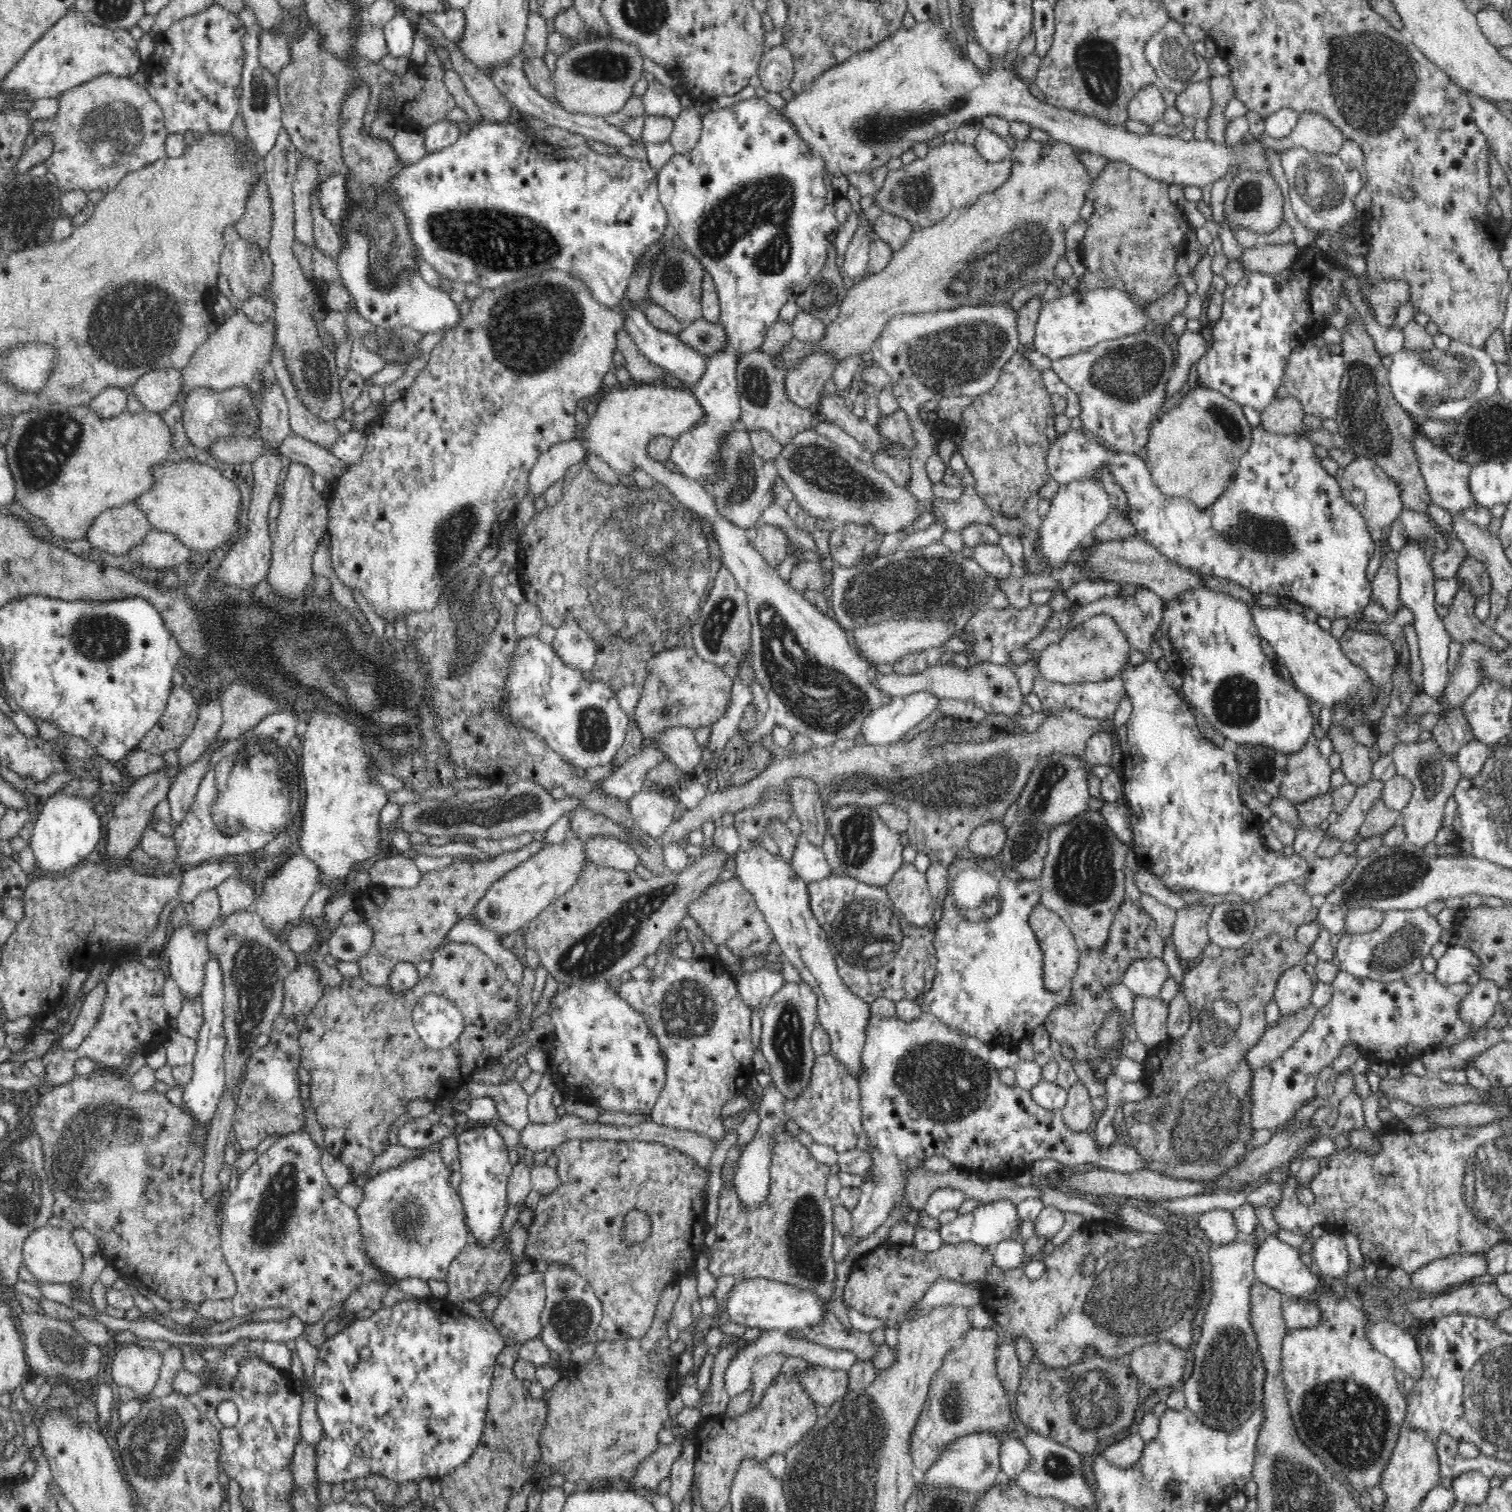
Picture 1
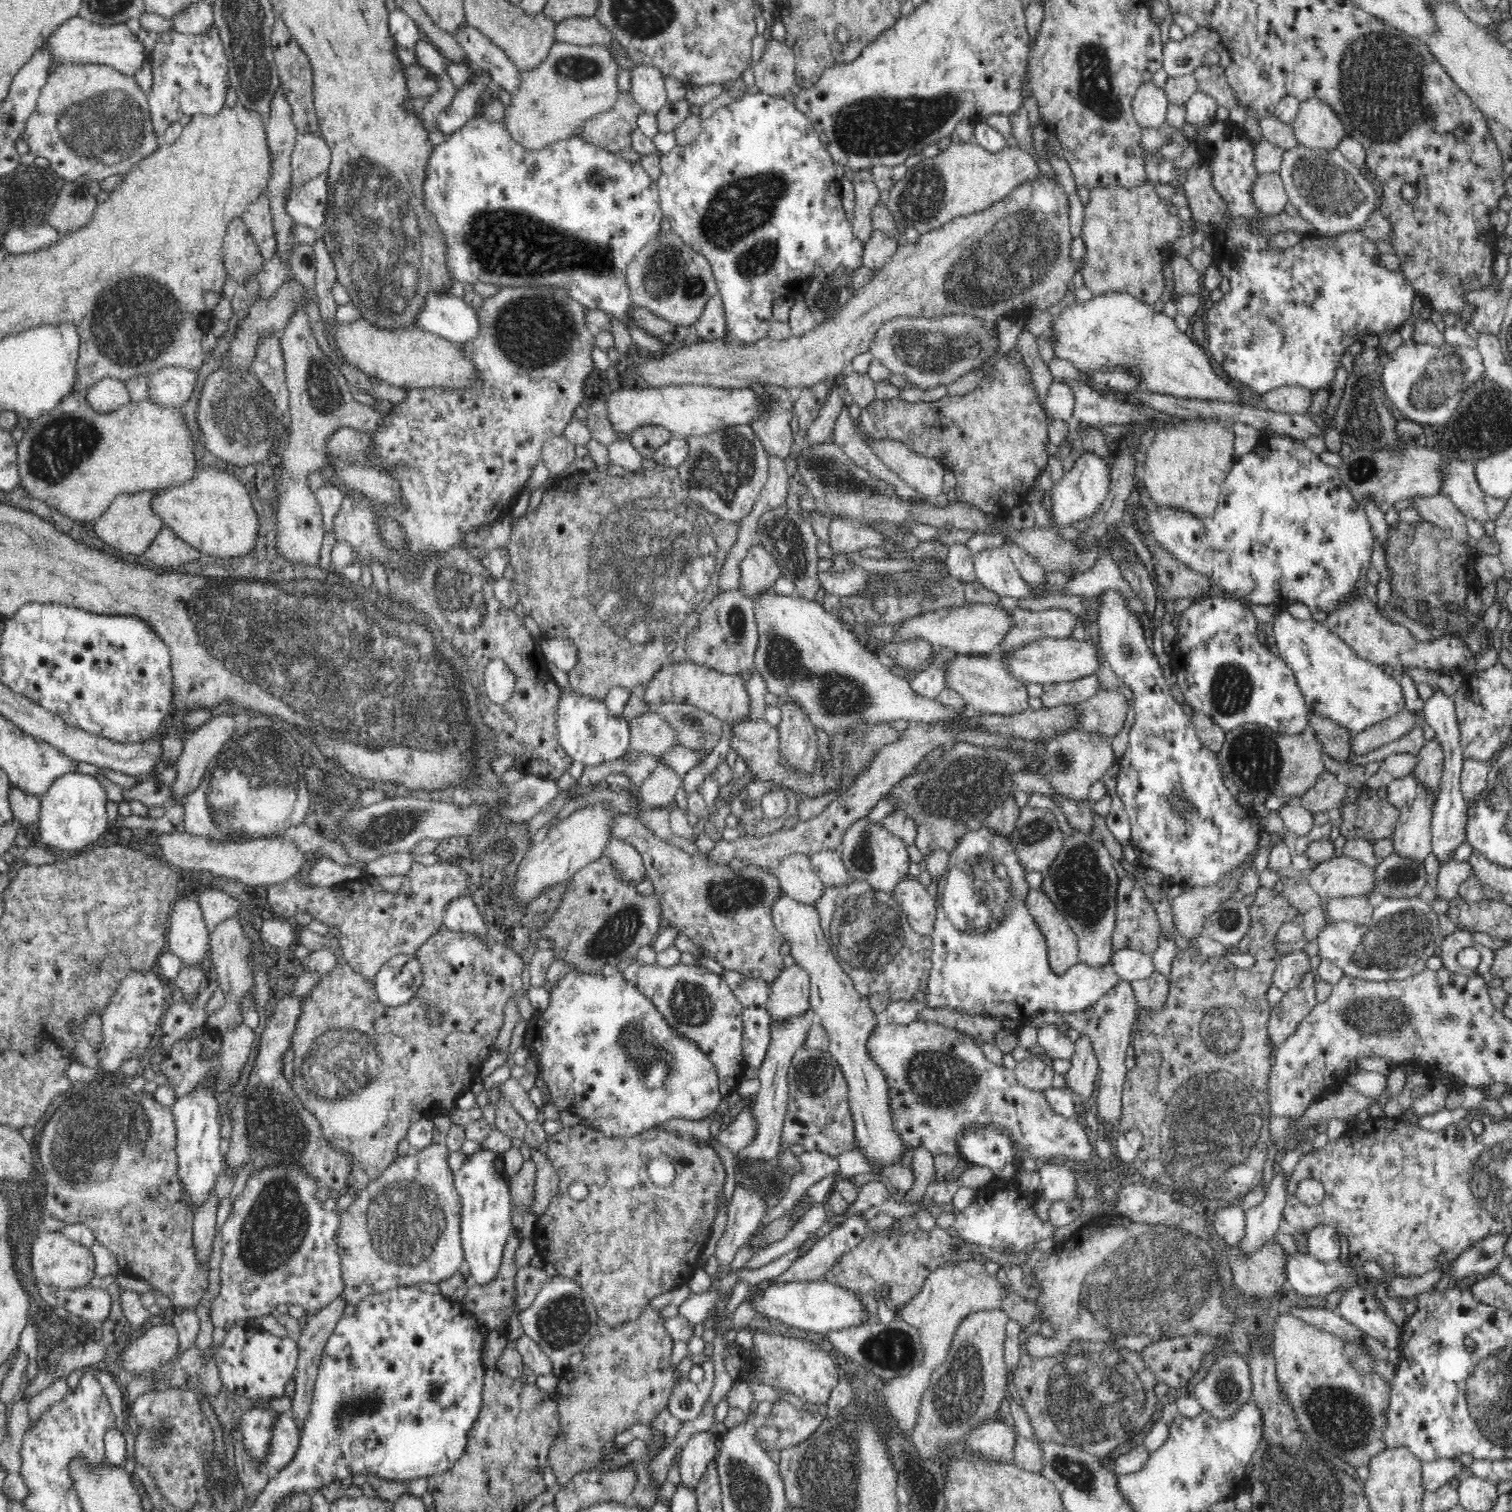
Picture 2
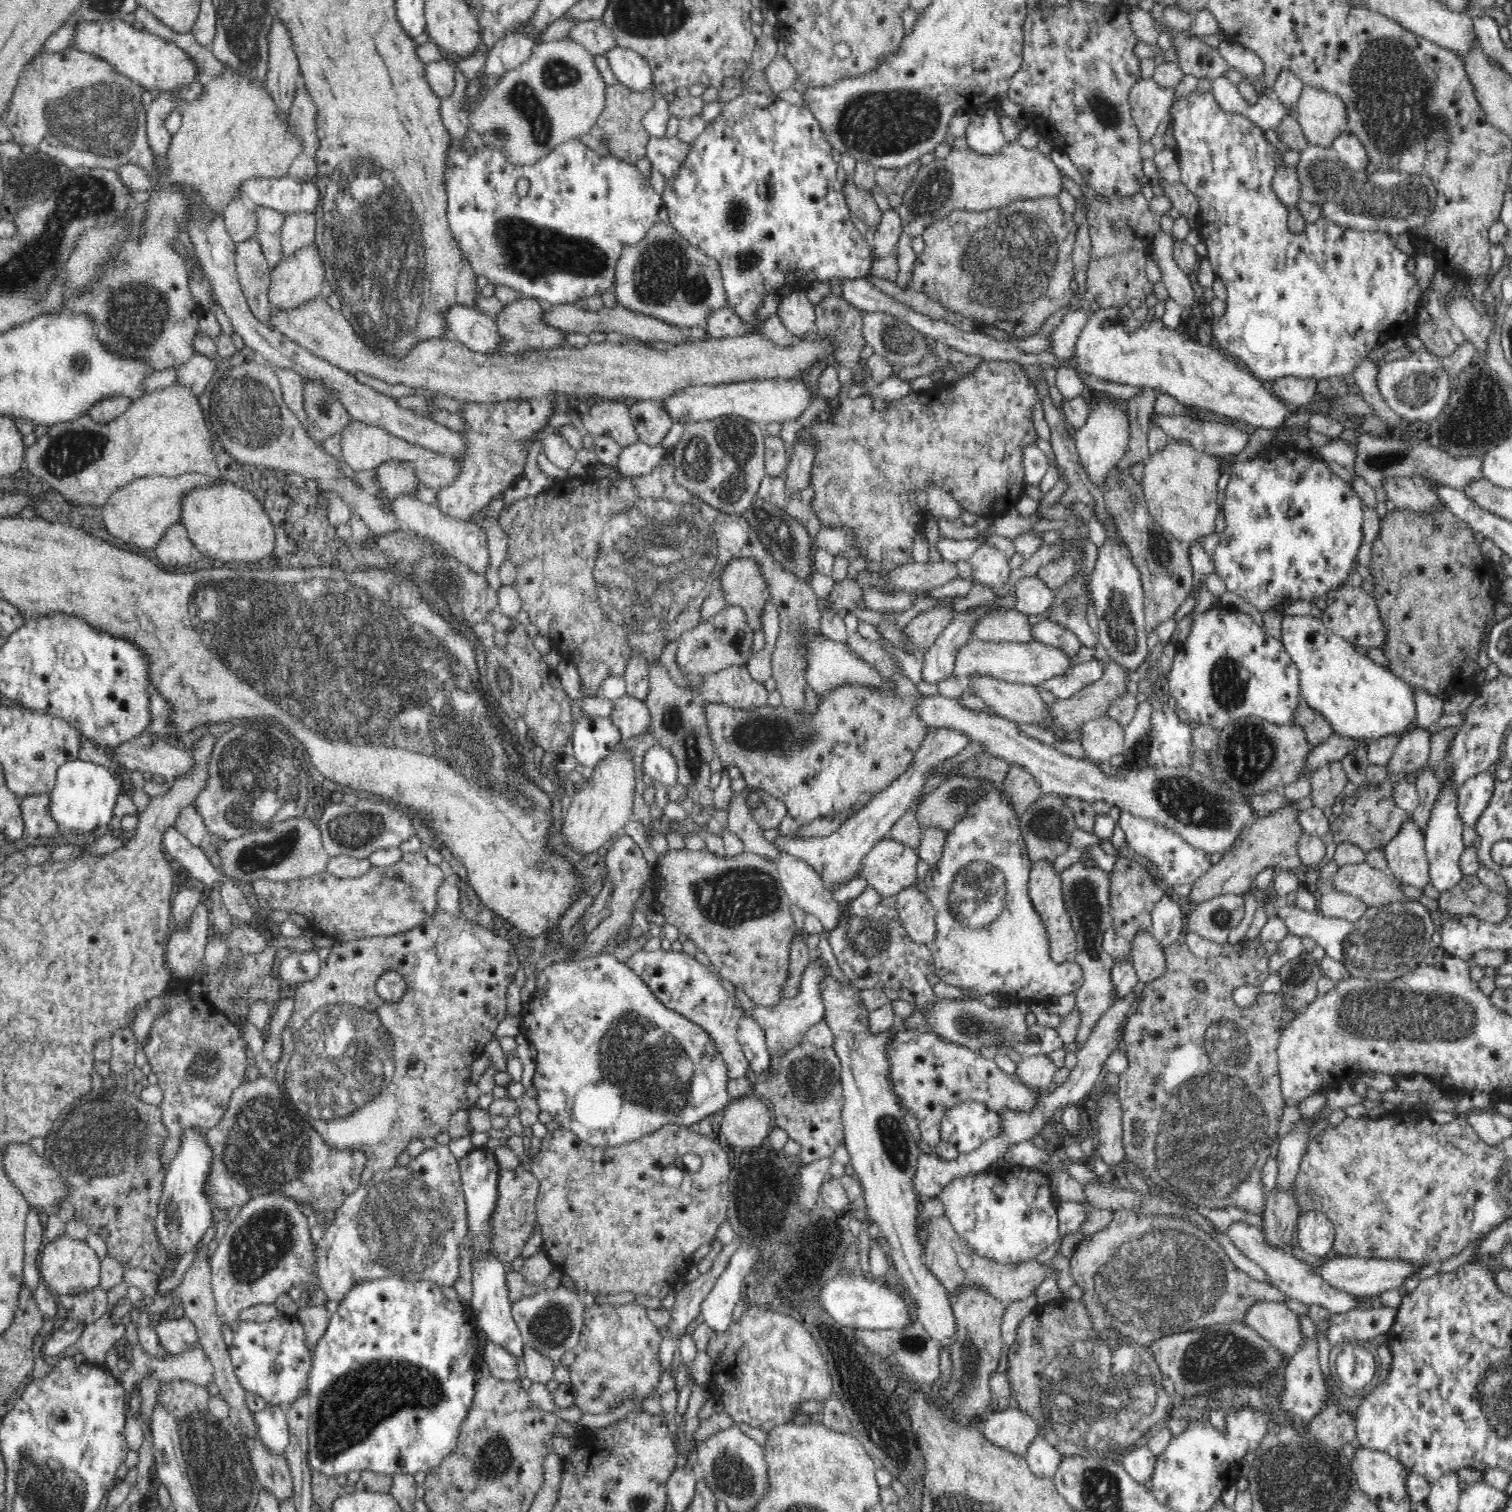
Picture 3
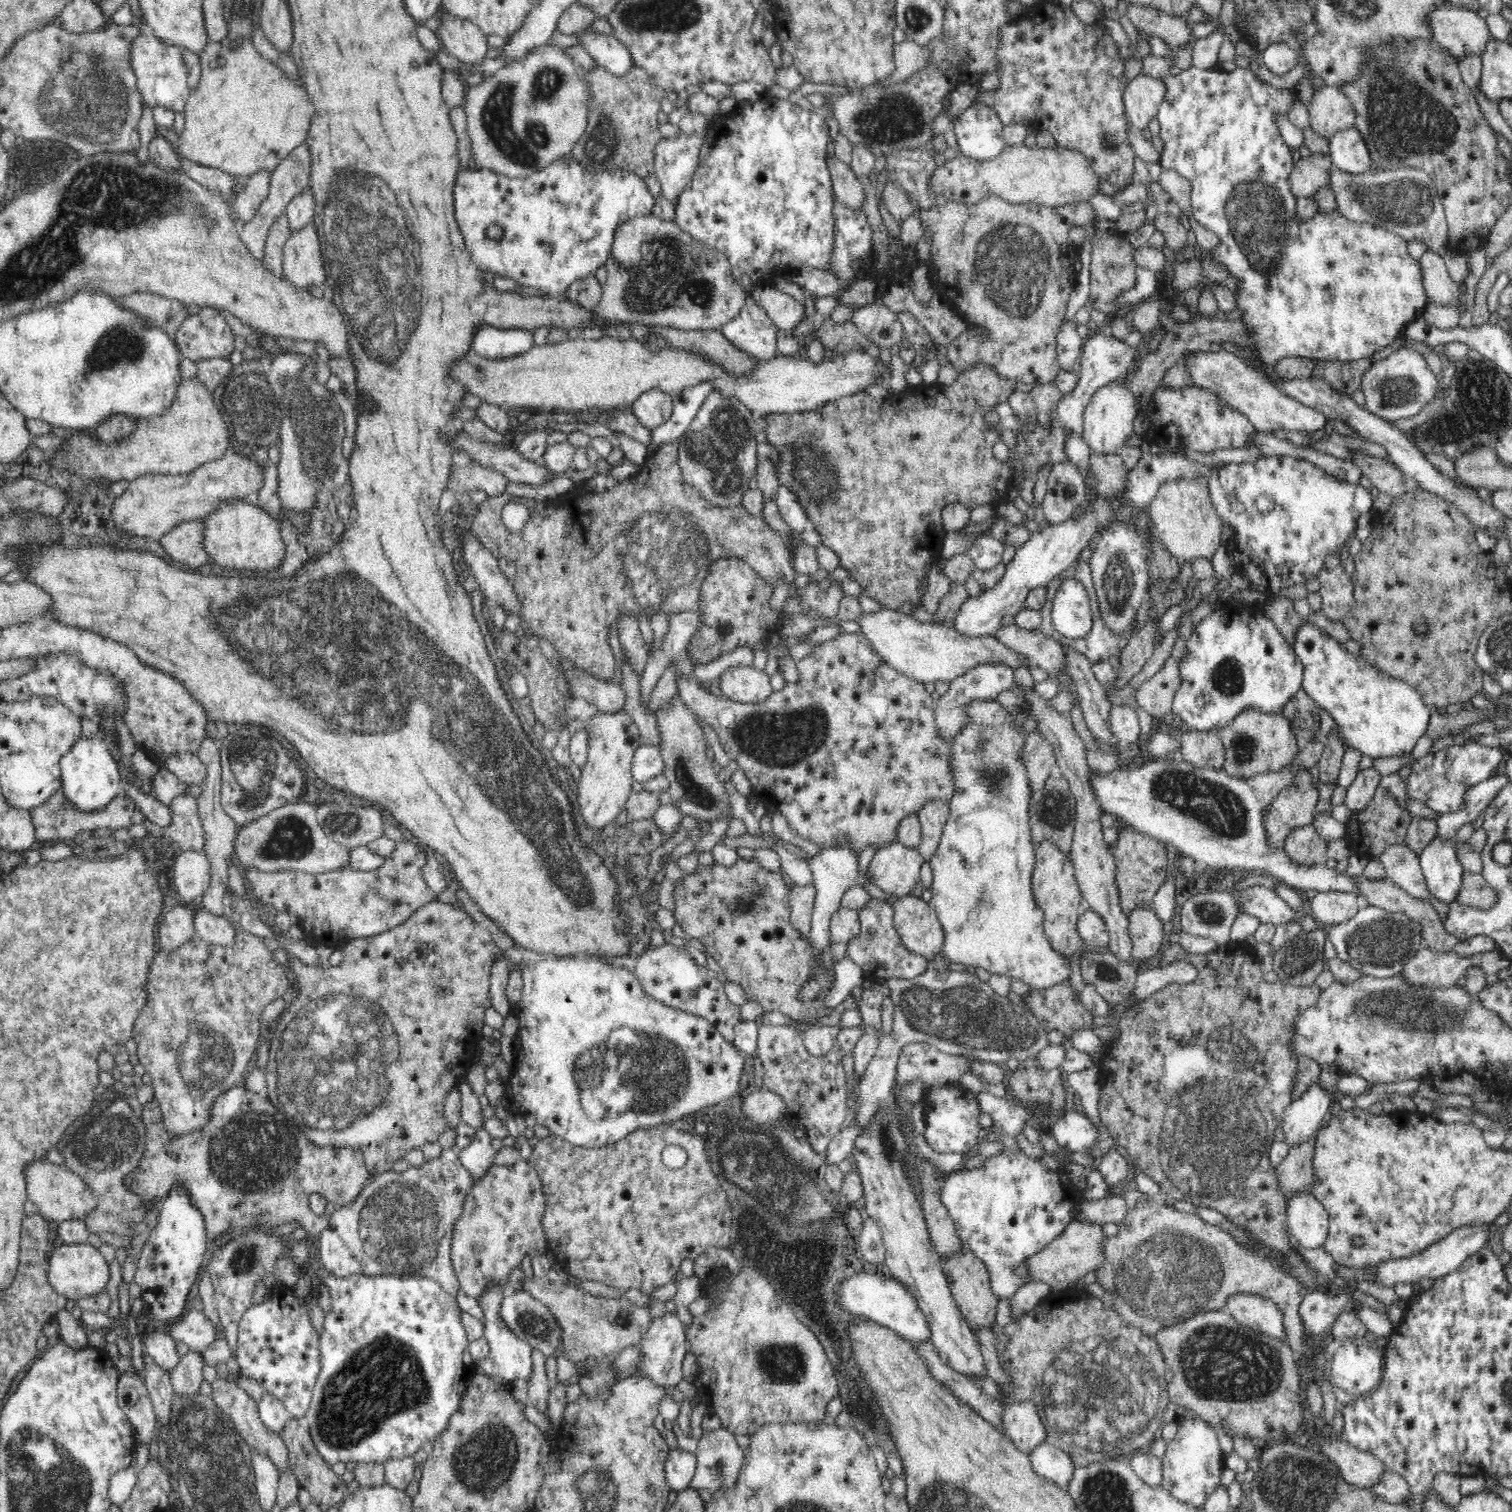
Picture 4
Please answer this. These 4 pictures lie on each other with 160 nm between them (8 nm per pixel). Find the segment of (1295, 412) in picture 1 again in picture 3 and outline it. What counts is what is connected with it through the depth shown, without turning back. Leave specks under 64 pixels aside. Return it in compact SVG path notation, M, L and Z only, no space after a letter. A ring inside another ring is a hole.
M1285 376L1276 379L1270 385L1272 393L1283 403L1293 407L1308 407L1314 400L1318 399L1316 393L1316 379L1301 379L1294 376Z

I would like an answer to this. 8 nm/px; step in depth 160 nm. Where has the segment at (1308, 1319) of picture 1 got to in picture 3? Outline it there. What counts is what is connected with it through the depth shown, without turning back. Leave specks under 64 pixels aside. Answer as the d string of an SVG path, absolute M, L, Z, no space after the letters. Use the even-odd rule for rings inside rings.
M1376 1305L1366 1310L1331 1313L1326 1328L1330 1343L1343 1345L1349 1341L1366 1343L1375 1336L1387 1333L1396 1320L1399 1309Z

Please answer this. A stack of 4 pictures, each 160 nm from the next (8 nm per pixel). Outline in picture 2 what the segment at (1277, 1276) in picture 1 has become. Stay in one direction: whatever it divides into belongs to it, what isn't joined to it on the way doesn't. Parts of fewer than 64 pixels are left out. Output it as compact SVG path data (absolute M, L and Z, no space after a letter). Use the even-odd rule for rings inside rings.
M1307 1252L1287 1254L1284 1275L1293 1294L1302 1296L1325 1296L1336 1290L1336 1286L1354 1287L1360 1278L1352 1266L1342 1264L1342 1261L1323 1263Z

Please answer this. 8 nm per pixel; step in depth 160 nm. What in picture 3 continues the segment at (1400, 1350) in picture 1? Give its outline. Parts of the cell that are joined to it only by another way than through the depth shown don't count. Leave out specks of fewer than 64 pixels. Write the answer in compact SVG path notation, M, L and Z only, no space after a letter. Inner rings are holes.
M1236 1220L1236 1222L1232 1222L1228 1226L1225 1233L1230 1238L1230 1241L1234 1243L1237 1250L1250 1260L1254 1260L1258 1266L1263 1267L1273 1283L1288 1294L1289 1297L1296 1298L1296 1300L1308 1305L1320 1304L1320 1306L1327 1308L1330 1313L1340 1314L1358 1309L1359 1303L1356 1300L1356 1296L1328 1285L1326 1281L1322 1281L1320 1275L1310 1273L1310 1265L1300 1262L1290 1252L1269 1246L1263 1238L1260 1228L1244 1221Z

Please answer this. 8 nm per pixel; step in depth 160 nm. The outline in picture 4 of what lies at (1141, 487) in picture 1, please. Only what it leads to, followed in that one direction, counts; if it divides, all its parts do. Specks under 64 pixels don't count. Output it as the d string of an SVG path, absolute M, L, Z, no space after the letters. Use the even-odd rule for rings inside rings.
M1262 456L1253 462L1226 464L1217 472L1210 471L1208 483L1212 503L1221 521L1228 523L1234 531L1228 546L1228 555L1234 559L1234 570L1247 580L1250 590L1255 589L1265 598L1278 594L1281 588L1305 586L1308 577L1318 578L1328 555L1347 546L1355 535L1359 517L1372 511L1373 506L1371 492L1361 485L1340 481L1316 463L1298 456Z

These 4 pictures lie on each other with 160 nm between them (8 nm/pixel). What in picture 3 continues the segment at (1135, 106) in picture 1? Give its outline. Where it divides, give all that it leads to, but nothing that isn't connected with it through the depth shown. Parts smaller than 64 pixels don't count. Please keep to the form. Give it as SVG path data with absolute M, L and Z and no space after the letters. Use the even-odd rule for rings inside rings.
M1152 78L1141 79L1130 90L1129 105L1132 118L1142 140L1150 141L1156 135L1160 123L1169 116L1174 91L1174 88L1161 87Z

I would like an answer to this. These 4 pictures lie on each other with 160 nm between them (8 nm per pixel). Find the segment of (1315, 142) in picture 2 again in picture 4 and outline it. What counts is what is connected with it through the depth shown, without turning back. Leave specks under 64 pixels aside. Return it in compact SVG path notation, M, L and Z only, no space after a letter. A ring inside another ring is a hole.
M1326 84L1312 94L1308 109L1309 127L1327 140L1335 133L1355 127L1355 112L1350 99L1337 87Z

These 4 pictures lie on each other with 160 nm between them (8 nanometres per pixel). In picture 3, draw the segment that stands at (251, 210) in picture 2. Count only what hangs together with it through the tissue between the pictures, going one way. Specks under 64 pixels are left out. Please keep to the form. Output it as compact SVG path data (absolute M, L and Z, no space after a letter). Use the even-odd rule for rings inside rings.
M251 205L253 216L257 222L257 241L268 266L272 269L282 259L283 246L280 242L281 230L285 221L285 216L281 212L266 206Z

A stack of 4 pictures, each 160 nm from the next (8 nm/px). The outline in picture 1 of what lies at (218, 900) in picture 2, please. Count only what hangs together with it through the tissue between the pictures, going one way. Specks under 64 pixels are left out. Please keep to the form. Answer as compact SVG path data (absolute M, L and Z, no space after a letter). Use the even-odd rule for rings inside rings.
M238 875L228 877L215 887L220 899L220 915L251 911L255 904L254 885Z

